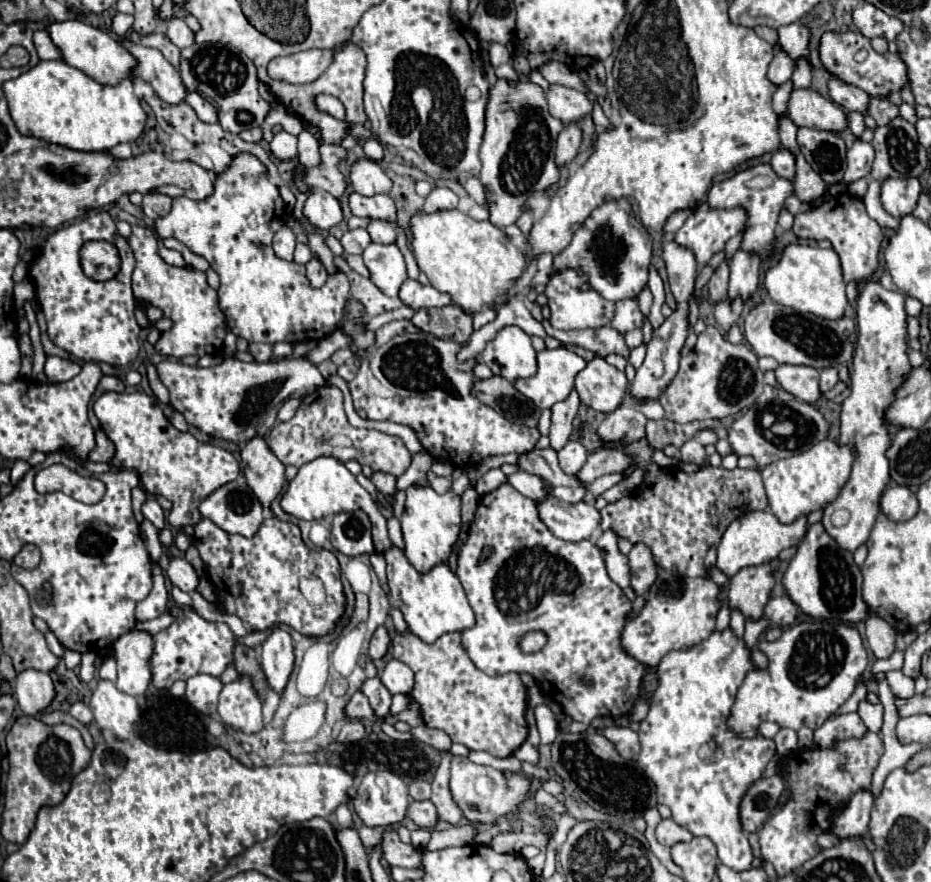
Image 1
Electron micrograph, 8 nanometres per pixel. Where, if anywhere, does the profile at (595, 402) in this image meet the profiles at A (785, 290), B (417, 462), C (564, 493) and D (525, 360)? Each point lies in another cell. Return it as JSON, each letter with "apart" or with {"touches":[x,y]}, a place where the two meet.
{"A":"apart","B":"apart","C":"apart","D":"apart"}

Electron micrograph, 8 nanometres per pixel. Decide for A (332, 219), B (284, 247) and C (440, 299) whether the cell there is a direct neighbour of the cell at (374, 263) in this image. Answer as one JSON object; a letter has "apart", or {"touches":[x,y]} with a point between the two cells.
{"A":"apart","B":"apart","C":{"touches":[401,286]}}

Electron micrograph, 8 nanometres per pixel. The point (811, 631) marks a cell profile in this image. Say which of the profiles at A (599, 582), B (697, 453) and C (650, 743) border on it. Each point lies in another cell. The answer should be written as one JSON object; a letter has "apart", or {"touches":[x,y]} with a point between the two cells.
{"A":"apart","B":"apart","C":{"touches":[733,706]}}

